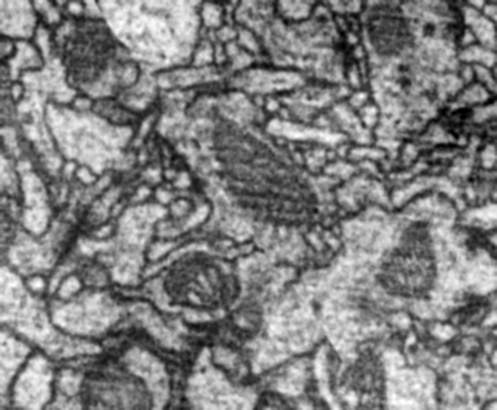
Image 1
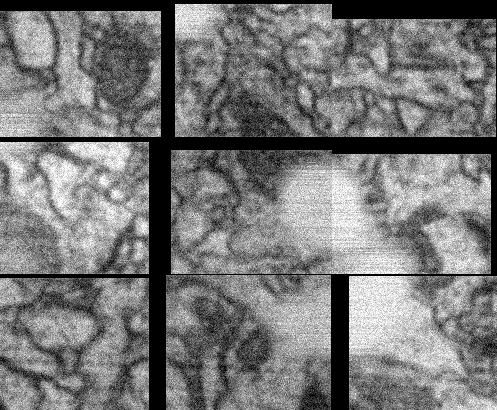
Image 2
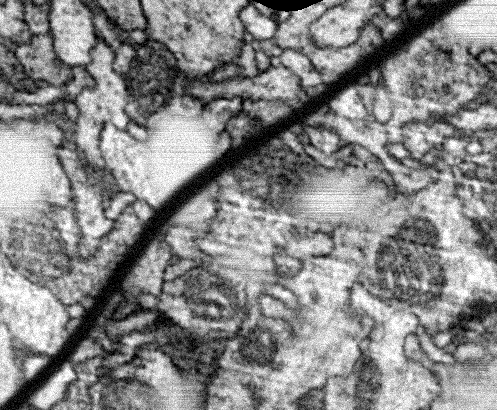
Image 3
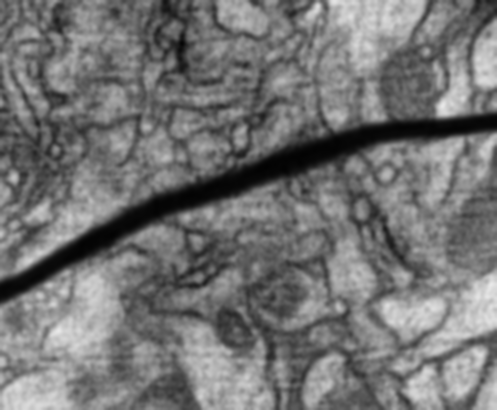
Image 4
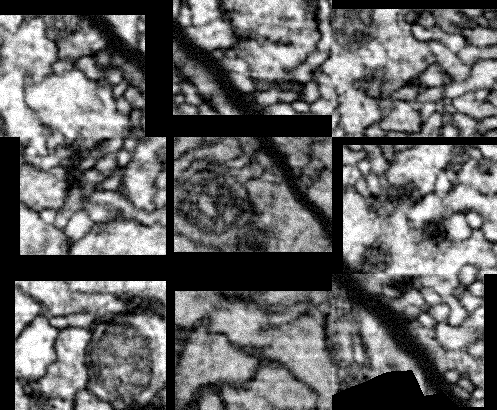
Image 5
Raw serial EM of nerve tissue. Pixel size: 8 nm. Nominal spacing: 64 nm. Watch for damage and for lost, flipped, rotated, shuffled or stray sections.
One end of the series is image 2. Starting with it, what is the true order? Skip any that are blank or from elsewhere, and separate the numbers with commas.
2, 4, 3, 1, 5

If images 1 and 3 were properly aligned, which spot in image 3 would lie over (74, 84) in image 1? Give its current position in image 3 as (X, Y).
(134, 118)

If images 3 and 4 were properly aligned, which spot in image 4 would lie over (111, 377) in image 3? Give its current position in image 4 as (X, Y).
(368, 388)

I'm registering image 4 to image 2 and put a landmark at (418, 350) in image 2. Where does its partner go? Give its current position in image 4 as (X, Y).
(88, 327)

